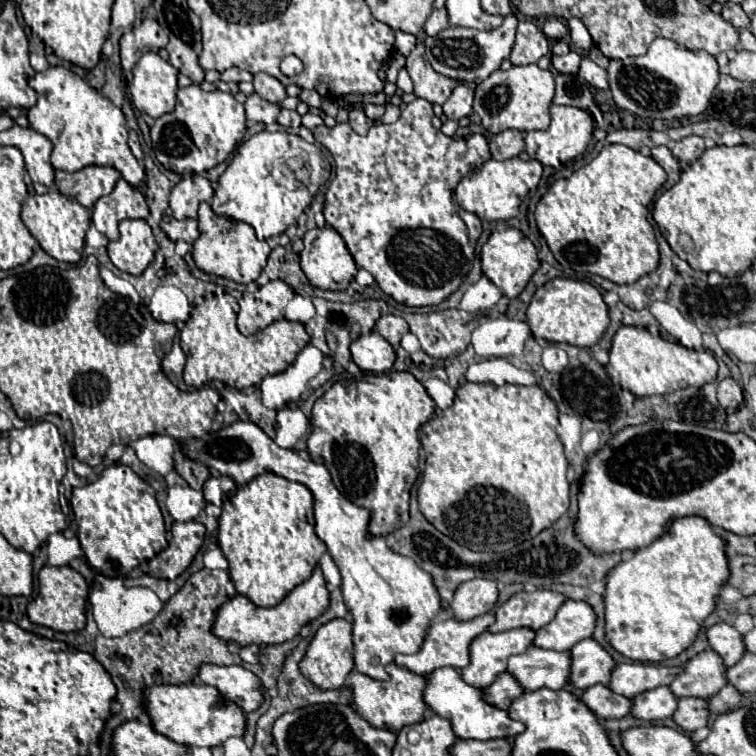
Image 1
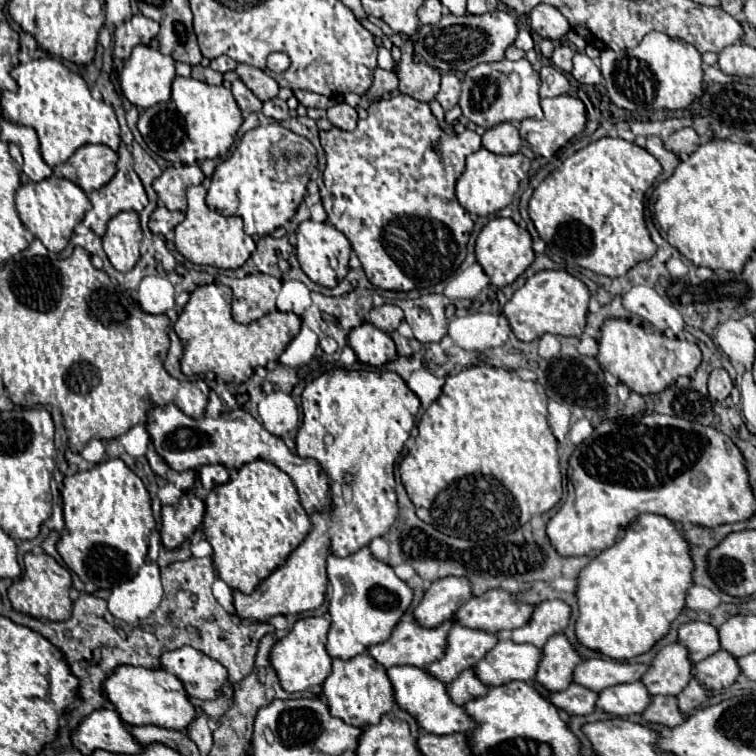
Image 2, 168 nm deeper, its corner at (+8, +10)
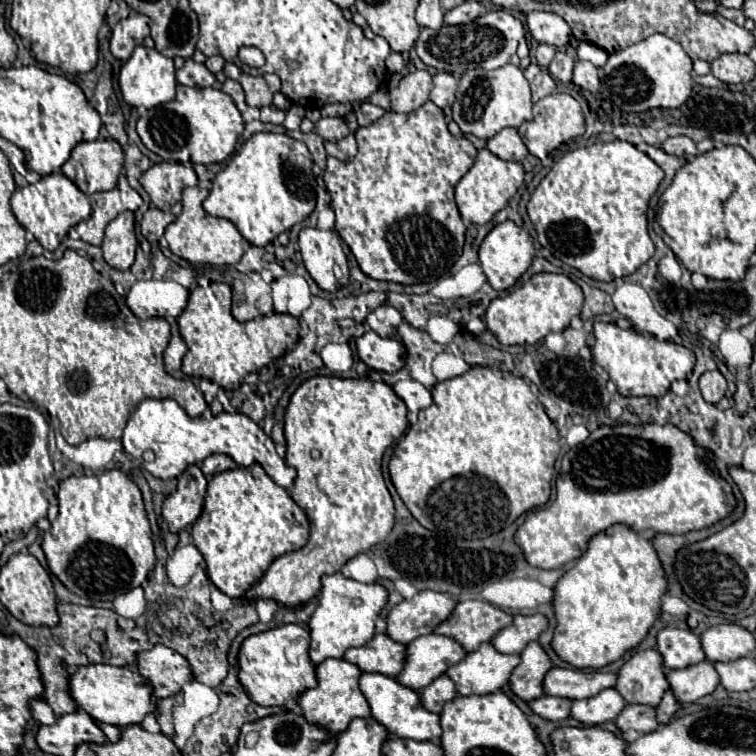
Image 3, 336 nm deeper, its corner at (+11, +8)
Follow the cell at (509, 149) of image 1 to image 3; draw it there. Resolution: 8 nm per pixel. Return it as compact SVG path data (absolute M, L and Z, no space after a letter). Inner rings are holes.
M504 128L496 136L492 136L488 140L488 150L498 158L512 162L522 162L528 156L528 148L524 146L516 128Z

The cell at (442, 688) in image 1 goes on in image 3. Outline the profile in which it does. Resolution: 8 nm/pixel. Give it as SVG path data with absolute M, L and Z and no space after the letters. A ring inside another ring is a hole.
M362 674L358 684L360 684L362 694L366 696L372 718L380 722L390 734L396 734L400 738L410 738L410 740L438 740L440 738L440 716L422 708L420 698L412 688L404 688L402 684L396 684L394 678L380 676L380 674Z

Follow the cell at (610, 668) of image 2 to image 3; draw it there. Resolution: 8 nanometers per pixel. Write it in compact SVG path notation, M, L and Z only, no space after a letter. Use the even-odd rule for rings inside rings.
M552 668L546 674L542 688L546 696L582 700L582 698L592 698L606 688L612 688L614 682L616 682L616 674L610 674L610 672Z

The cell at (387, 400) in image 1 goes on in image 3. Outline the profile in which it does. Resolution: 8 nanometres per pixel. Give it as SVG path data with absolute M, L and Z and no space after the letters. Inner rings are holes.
M314 376L292 394L284 414L286 464L296 470L290 494L310 520L310 540L302 550L276 558L262 580L246 592L246 598L272 598L282 606L296 608L320 592L318 582L324 574L338 572L350 558L386 540L394 524L394 502L384 484L380 464L386 448L404 434L408 426L406 414L406 404L382 380L372 382L364 378L346 380L334 376Z

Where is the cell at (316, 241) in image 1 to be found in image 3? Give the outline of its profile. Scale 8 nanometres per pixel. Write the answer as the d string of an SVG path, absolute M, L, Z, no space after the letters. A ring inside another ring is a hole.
M302 228L298 244L306 270L322 290L336 292L348 282L348 260L336 232Z

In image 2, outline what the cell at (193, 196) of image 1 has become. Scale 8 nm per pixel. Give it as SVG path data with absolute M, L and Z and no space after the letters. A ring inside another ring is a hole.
M169 166L163 174L155 180L155 192L159 194L161 202L169 210L187 210L187 196L185 190L189 186L201 184L205 180L199 166Z

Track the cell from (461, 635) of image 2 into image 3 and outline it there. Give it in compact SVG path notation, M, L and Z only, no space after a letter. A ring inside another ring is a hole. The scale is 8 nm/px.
M420 636L412 640L412 644L408 644L404 668L396 676L396 682L412 690L424 688L436 676L444 674L444 668L458 664L464 656L466 652L460 648L460 644L448 636Z

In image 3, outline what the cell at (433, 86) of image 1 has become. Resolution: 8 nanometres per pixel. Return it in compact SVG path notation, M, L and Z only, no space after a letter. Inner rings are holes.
M416 70L414 74L406 74L400 84L390 92L392 110L394 112L412 112L428 102L428 94L432 90L432 76L428 70Z

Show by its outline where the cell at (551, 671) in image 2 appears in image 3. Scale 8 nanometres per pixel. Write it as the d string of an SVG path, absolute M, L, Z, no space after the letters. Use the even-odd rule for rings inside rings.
M528 642L520 652L520 664L510 674L510 690L522 700L534 700L542 696L542 680L552 668L550 658L538 642Z

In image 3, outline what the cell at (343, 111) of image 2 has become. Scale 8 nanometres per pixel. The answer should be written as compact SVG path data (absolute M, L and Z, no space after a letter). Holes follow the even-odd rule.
M320 118L314 124L314 130L324 140L340 140L342 136L348 134L348 128L346 128L342 118Z

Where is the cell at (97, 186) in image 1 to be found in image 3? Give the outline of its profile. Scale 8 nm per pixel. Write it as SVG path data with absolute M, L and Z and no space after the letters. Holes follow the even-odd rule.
M104 138L80 142L71 154L78 166L82 166L83 173L78 171L75 183L84 194L112 190L116 186L124 166L124 152L116 140Z

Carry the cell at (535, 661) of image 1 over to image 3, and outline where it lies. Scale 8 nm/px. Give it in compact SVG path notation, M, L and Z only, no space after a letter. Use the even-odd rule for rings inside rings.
M484 642L476 652L466 654L444 674L456 684L456 692L460 692L460 696L492 694L508 684L508 672L516 668L516 660L520 658L504 656L496 652L490 642Z

